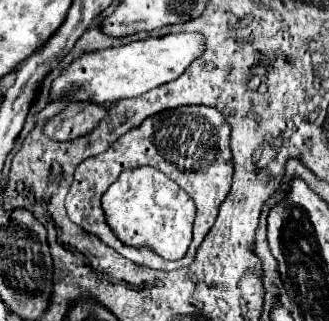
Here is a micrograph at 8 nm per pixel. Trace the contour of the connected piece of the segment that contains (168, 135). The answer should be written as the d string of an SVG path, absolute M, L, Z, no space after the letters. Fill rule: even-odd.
M179 106L173 110L159 112L155 116L149 116L141 126L129 130L117 142L113 142L105 152L91 156L77 166L75 180L65 200L69 218L85 232L99 236L107 246L115 248L121 256L129 258L135 264L155 268L155 270L175 270L175 268L189 266L195 258L195 250L199 248L199 244L203 242L203 238L207 236L207 232L211 230L217 218L219 204L223 202L223 198L231 188L233 164L231 164L229 132L231 128L227 126L227 120L223 118L223 114L207 106ZM137 166L153 166L161 170L163 174L167 174L167 178L177 182L195 200L197 216L193 222L193 242L181 260L165 260L151 248L145 248L145 246L135 248L135 246L123 244L107 224L105 210L101 206L103 192L119 178L123 170L137 168Z

